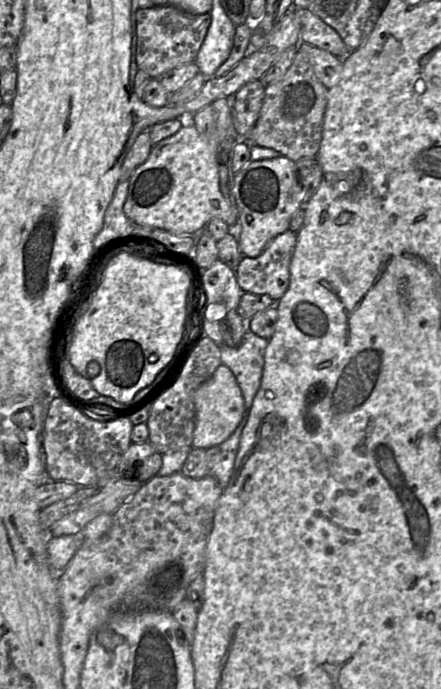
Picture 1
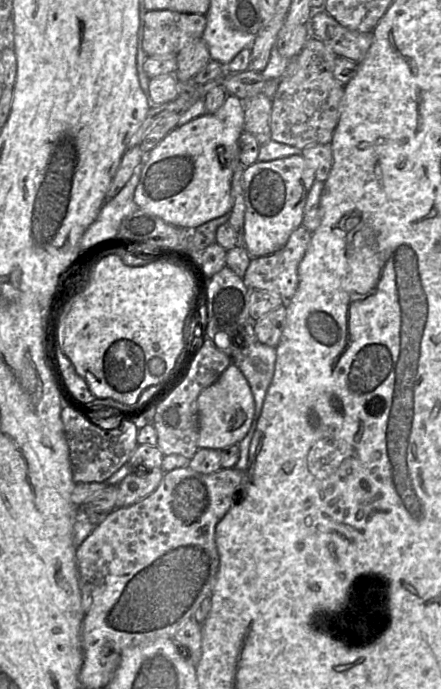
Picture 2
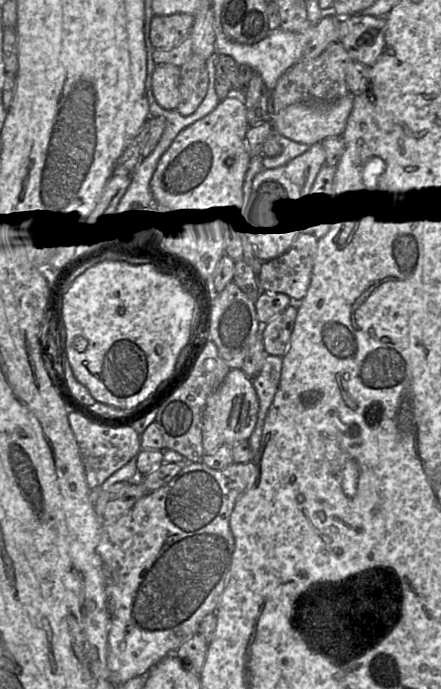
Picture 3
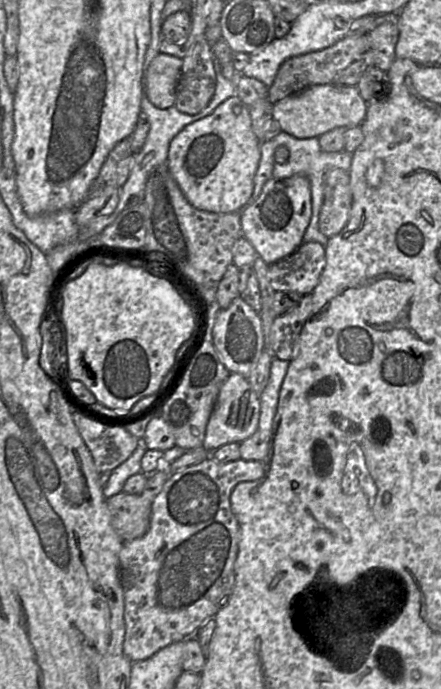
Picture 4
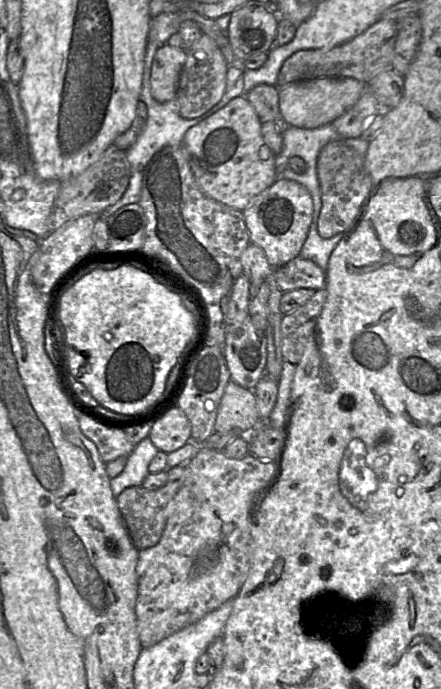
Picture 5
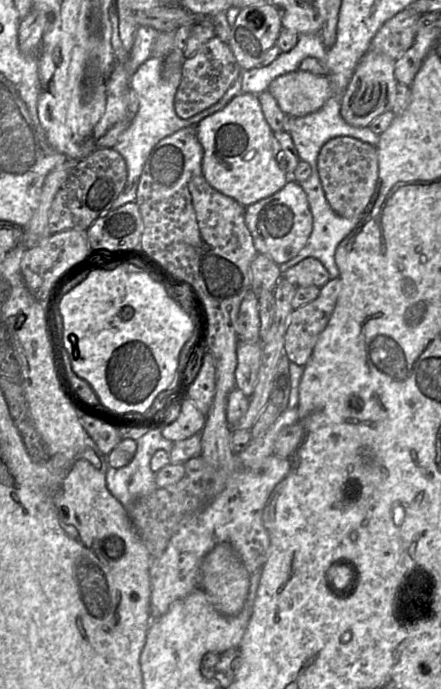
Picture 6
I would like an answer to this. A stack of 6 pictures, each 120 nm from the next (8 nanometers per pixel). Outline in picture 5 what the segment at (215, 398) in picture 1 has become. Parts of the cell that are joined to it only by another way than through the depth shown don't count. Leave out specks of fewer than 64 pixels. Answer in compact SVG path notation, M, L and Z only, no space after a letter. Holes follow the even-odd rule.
M230 380L218 407L214 432L240 431L248 434L260 422L254 391Z

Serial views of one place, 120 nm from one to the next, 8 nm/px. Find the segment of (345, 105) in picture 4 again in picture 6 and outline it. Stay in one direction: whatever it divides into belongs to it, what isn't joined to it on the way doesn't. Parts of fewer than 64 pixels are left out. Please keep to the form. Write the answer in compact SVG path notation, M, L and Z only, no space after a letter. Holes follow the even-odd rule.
M296 70L275 78L267 89L286 115L302 117L319 110L333 95L327 75Z

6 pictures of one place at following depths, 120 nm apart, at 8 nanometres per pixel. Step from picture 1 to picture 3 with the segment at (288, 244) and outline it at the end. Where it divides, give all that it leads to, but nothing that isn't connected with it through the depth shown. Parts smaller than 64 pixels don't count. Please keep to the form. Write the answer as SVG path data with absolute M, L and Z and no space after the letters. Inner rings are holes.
M299 232L286 252L262 263L257 274L261 292L283 293L293 302L301 302L310 285L316 254L314 233Z

